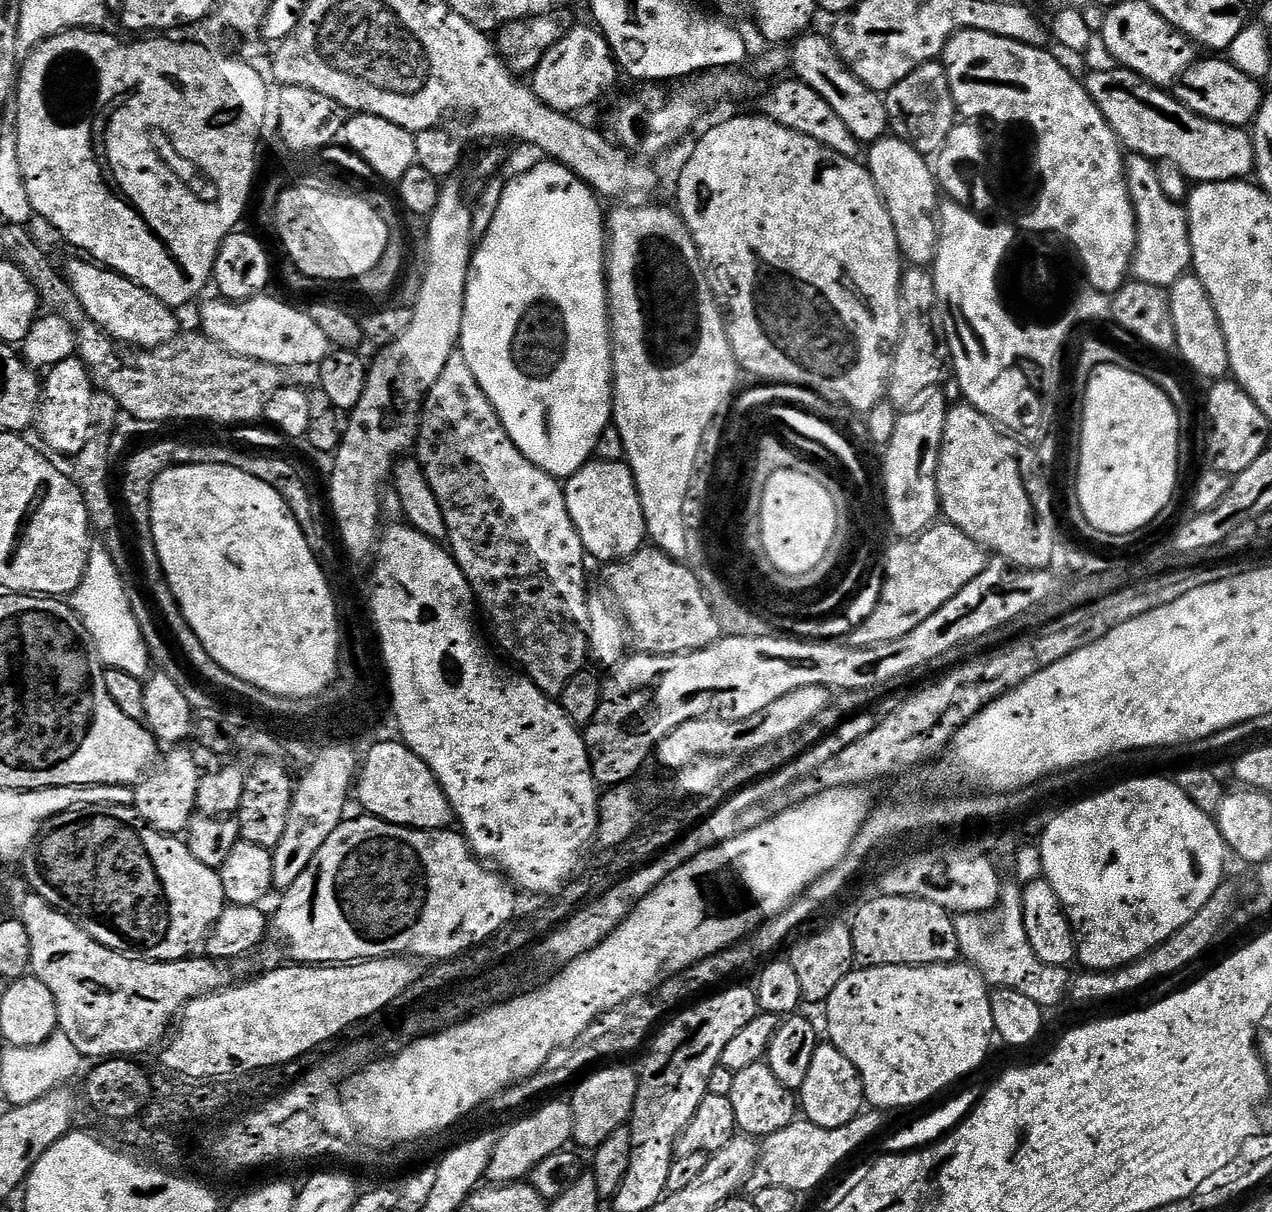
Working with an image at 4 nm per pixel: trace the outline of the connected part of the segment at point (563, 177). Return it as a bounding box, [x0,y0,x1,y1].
[458,162,612,482]

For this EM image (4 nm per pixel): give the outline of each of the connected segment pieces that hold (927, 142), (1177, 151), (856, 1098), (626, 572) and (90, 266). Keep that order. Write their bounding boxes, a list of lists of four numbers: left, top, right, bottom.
[[884,62,958,156],[1086,67,1256,184],[798,1042,865,1128],[604,546,722,656],[66,258,178,350]]

